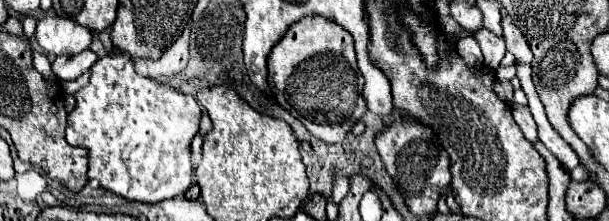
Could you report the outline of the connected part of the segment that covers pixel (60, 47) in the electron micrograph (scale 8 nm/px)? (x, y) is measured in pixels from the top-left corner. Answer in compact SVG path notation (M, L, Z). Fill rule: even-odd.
M45 16L37 22L35 40L47 54L71 56L89 48L93 34L71 18Z

